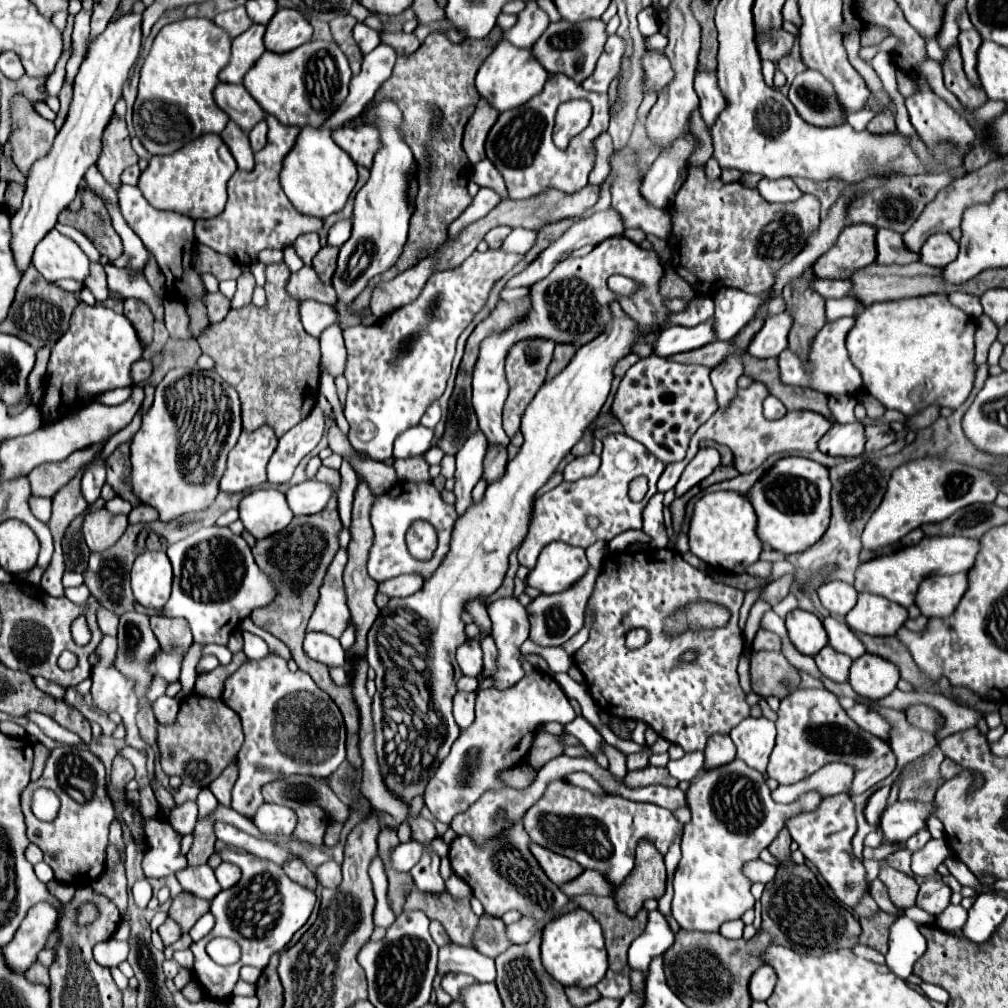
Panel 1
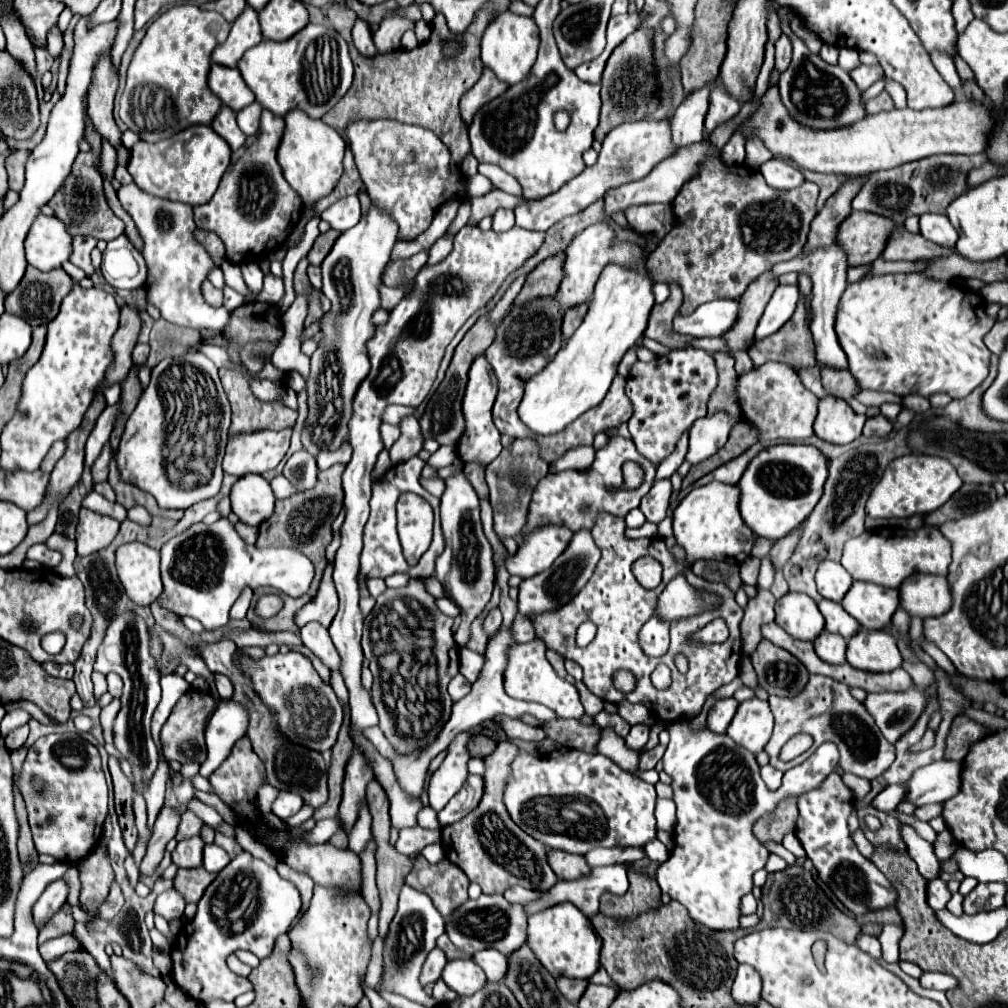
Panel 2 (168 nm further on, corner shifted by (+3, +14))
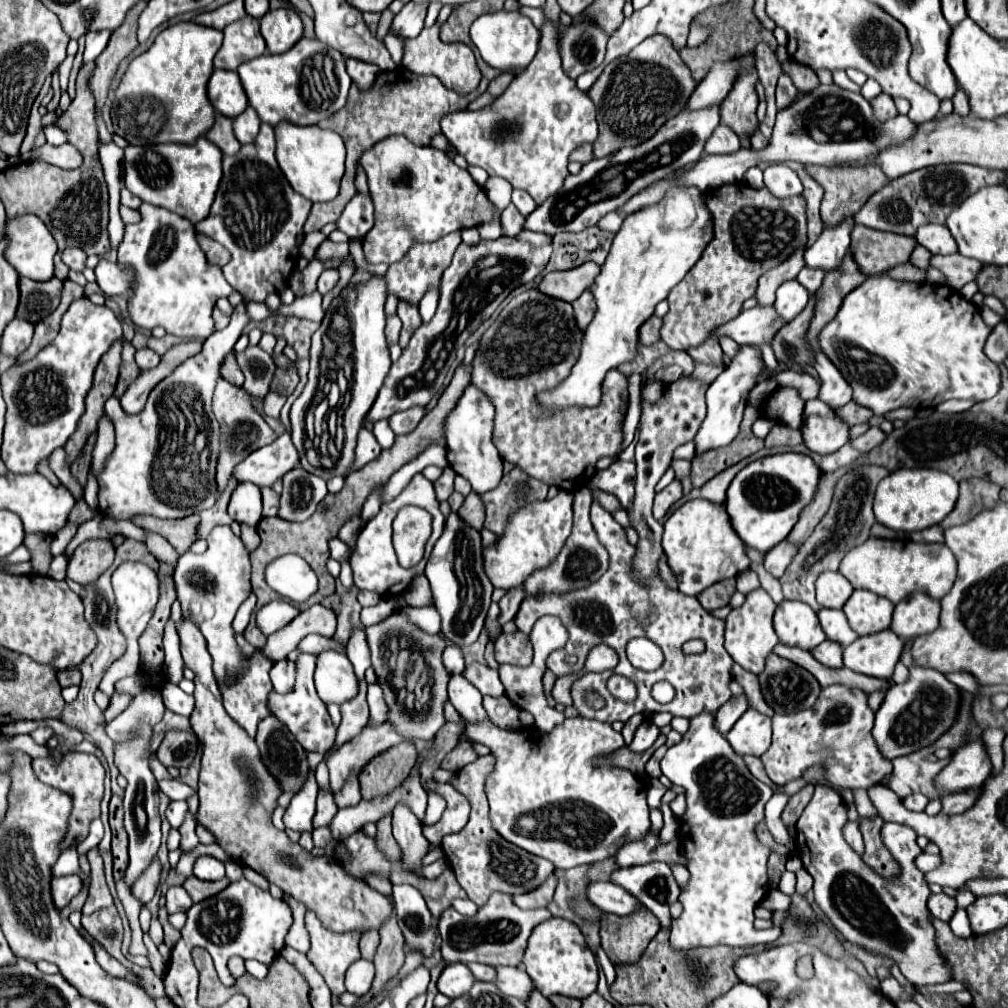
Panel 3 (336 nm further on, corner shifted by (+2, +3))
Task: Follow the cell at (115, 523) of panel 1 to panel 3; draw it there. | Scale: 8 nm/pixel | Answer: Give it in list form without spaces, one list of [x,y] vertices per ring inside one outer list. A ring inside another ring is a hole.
[[[88,539],[76,547],[68,577],[80,585],[94,583],[114,561],[114,543],[110,539]]]

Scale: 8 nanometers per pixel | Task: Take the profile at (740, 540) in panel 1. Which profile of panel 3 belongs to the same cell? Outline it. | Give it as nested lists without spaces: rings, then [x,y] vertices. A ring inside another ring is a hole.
[[[694,499],[678,507],[664,523],[662,547],[684,595],[698,595],[712,583],[736,577],[750,567],[744,541],[734,531],[724,505],[714,505],[712,501]]]

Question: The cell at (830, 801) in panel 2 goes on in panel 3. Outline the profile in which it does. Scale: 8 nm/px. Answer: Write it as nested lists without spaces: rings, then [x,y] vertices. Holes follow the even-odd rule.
[[[816,785],[812,801],[796,823],[796,853],[800,855],[804,869],[814,877],[814,897],[818,907],[846,941],[892,957],[904,977],[914,985],[948,981],[950,971],[934,943],[934,927],[926,909],[932,891],[924,873],[914,863],[922,853],[916,845],[916,833],[900,823],[884,823],[881,829],[883,843],[902,865],[902,875],[890,881],[876,875],[846,843],[842,835],[846,823],[848,811],[844,799],[830,785]]]

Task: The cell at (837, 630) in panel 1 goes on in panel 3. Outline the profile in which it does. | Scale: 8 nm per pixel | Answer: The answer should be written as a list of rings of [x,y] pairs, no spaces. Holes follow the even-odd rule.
[[[820,609],[820,611],[818,611],[818,619],[820,619],[820,625],[822,625],[822,629],[824,629],[824,633],[826,633],[826,637],[828,637],[830,641],[840,643],[842,647],[846,647],[846,645],[850,645],[852,641],[856,641],[858,635],[850,629],[844,611]]]

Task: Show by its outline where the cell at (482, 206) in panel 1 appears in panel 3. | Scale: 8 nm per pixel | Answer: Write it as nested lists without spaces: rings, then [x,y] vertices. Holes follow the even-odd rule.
[[[430,287],[426,291],[426,295],[422,297],[420,301],[420,315],[422,315],[422,321],[430,321],[434,311],[436,311],[436,305],[438,305],[438,295],[440,295],[440,289],[438,287]]]

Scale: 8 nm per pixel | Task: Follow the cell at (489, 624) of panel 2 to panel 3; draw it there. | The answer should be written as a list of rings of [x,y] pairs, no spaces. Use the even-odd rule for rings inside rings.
[[[520,585],[520,587],[516,587],[516,589],[510,589],[510,591],[498,601],[500,607],[500,619],[498,619],[498,623],[500,623],[500,625],[503,626],[505,623],[508,623],[510,619],[516,617],[522,599],[524,599],[524,591],[522,591],[522,585]]]

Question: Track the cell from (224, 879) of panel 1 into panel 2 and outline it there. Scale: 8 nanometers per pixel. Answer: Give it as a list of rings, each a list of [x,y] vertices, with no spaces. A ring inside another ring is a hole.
[[[205,844],[203,848],[203,868],[207,872],[221,872],[229,864],[229,854],[217,844]]]

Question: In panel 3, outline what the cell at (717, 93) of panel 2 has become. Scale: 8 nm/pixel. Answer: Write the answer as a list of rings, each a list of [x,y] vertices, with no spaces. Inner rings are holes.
[[[718,125],[714,129],[714,133],[710,135],[710,139],[704,145],[704,153],[732,153],[740,147],[740,139],[738,135],[726,127],[726,125]]]

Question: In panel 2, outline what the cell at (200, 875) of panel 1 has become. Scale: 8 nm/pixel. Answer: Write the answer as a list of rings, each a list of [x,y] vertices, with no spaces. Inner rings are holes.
[[[191,836],[191,838],[187,838],[187,840],[181,840],[181,842],[177,844],[177,848],[173,850],[173,862],[175,862],[179,868],[201,866],[203,846],[205,846],[205,842],[201,840],[201,836]]]

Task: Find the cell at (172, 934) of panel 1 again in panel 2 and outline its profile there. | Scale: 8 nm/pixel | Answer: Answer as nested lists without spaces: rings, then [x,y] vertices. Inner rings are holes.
[[[167,890],[163,894],[157,896],[157,902],[155,902],[155,912],[161,914],[165,920],[173,920],[173,918],[181,918],[183,916],[183,910],[185,910],[185,898],[175,890]]]

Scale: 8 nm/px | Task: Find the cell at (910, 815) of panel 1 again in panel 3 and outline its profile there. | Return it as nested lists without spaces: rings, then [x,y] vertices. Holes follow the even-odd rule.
[[[978,739],[960,747],[952,755],[950,763],[934,777],[934,789],[942,795],[978,789],[990,773],[990,757],[986,755],[984,743]]]

